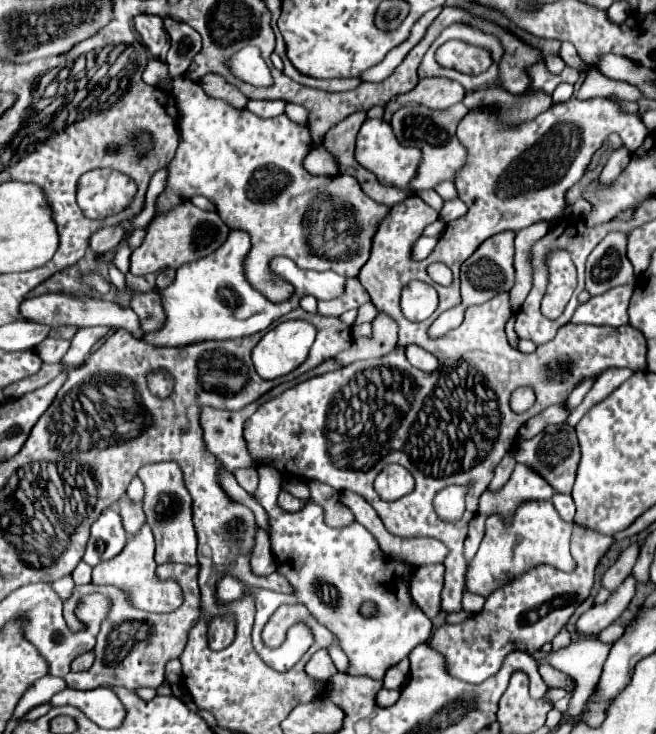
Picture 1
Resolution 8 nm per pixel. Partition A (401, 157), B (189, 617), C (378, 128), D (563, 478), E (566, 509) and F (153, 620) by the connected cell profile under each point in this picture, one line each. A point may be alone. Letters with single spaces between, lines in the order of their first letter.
A C
B F
D
E

